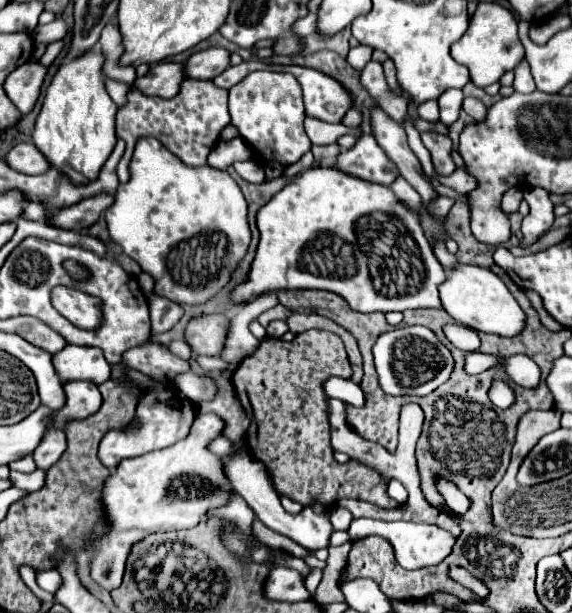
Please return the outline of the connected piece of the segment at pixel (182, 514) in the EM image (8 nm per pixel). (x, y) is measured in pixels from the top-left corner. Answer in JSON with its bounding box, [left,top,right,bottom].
[88,415,234,591]

